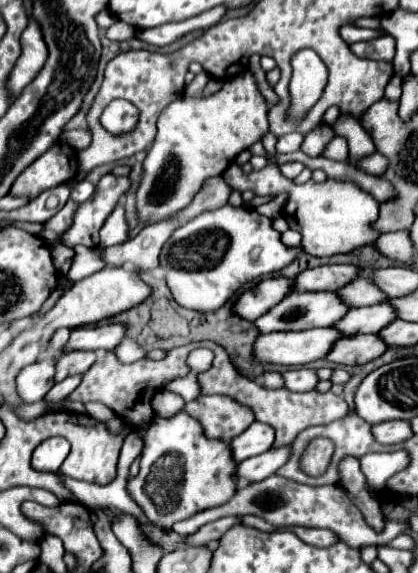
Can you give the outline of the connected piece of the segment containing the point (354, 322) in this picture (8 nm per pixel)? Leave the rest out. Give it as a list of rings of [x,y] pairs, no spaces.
[[[380,303],[372,307],[356,307],[350,309],[340,323],[334,327],[342,331],[344,335],[358,335],[358,333],[378,333],[382,331],[388,323],[396,321],[396,309],[390,303]]]

